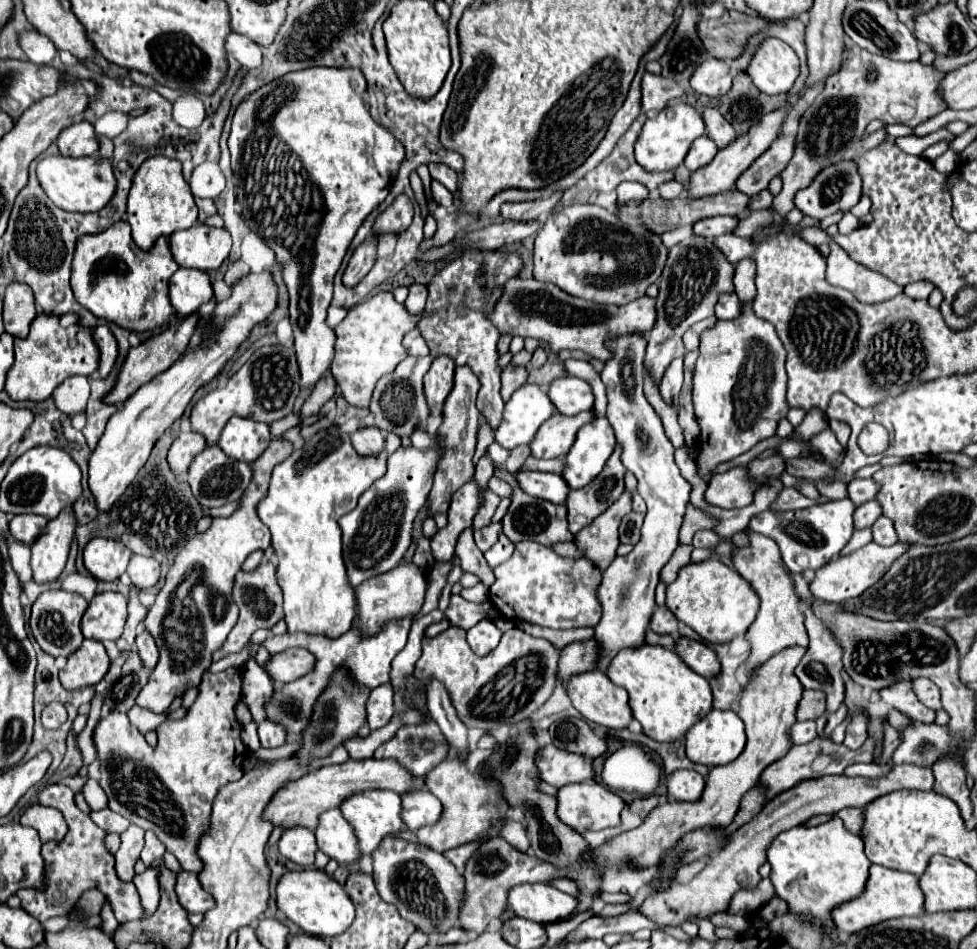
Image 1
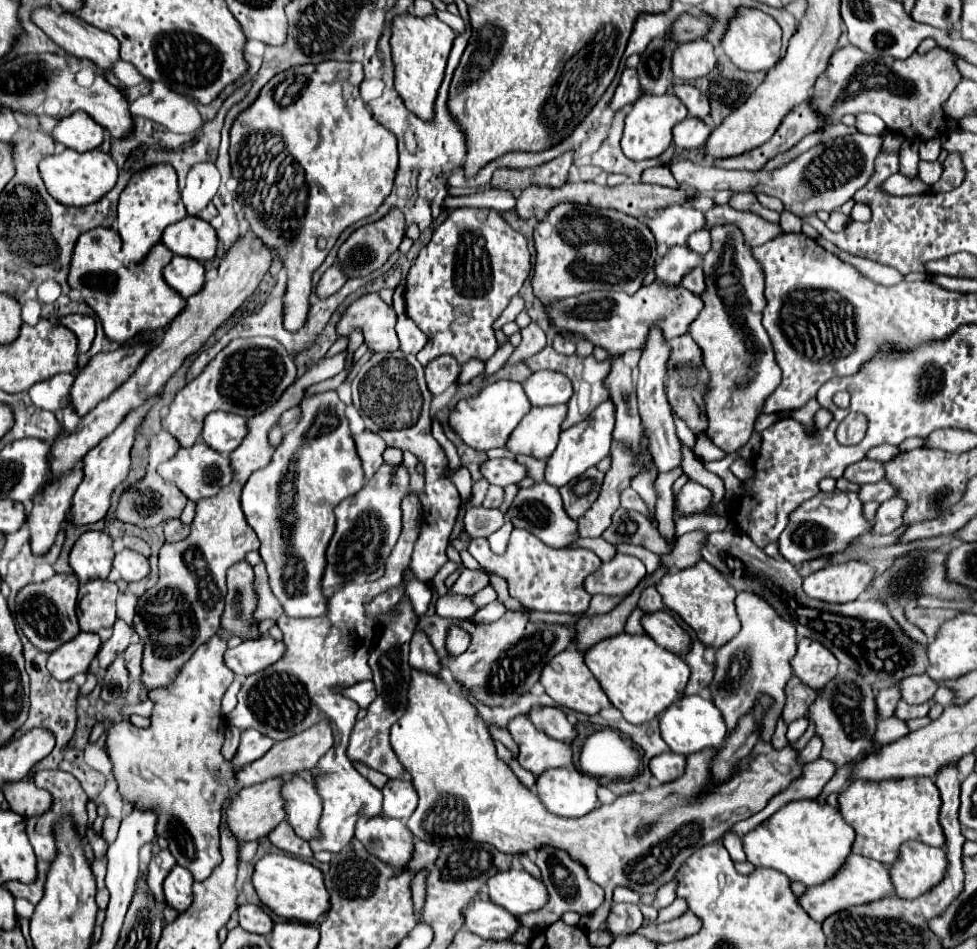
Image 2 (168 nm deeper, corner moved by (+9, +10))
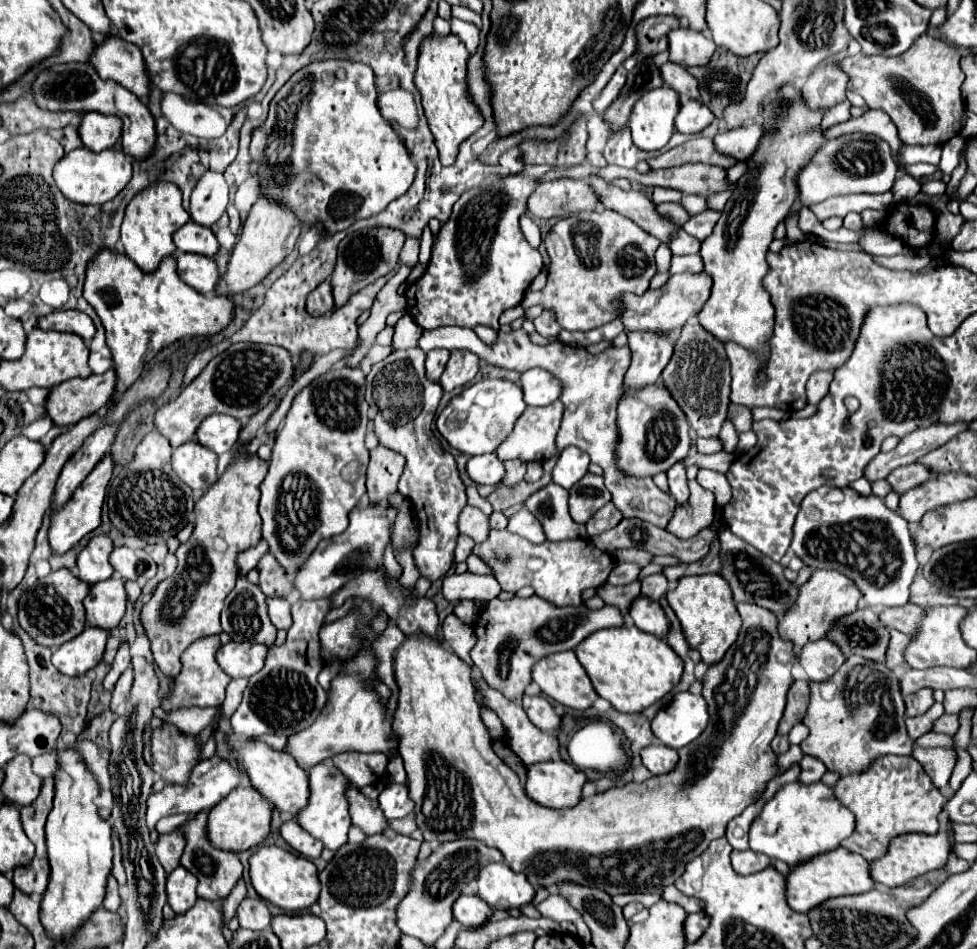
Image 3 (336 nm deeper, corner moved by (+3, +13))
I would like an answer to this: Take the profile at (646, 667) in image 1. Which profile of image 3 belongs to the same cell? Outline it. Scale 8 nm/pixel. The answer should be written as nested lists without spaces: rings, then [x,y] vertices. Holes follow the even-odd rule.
[[[605,628],[593,632],[575,648],[577,660],[583,664],[595,692],[611,702],[619,712],[641,712],[663,698],[681,678],[683,660],[671,650],[671,646],[639,628]]]

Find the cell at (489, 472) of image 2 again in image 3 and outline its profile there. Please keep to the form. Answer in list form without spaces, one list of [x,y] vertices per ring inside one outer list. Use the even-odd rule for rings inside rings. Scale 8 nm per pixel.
[[[481,454],[471,456],[467,460],[465,472],[475,484],[499,484],[505,474],[505,468],[495,454]]]

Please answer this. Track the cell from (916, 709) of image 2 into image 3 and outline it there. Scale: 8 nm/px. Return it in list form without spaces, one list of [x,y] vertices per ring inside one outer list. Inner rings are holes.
[[[935,702],[925,714],[915,716],[915,718],[907,718],[907,732],[909,732],[909,736],[911,736],[913,740],[917,740],[919,736],[931,732],[935,720],[937,720],[941,714],[943,714],[943,704],[937,704],[937,702]]]

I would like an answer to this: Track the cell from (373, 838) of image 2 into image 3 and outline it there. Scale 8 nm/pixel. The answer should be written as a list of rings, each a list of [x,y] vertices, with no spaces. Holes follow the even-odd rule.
[[[349,784],[345,798],[349,800],[349,814],[353,824],[361,826],[367,834],[379,834],[387,828],[387,820],[379,810],[377,802],[365,798],[357,788]]]

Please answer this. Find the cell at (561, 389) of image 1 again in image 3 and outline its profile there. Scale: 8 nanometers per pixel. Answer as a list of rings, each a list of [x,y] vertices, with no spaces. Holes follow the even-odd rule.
[[[531,368],[521,374],[521,388],[527,406],[553,404],[561,394],[561,384],[545,370]]]

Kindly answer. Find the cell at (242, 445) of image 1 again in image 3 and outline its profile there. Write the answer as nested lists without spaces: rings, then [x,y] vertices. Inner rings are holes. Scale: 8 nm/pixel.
[[[213,414],[201,422],[195,436],[197,436],[197,442],[201,442],[205,448],[215,452],[217,456],[223,456],[235,448],[239,430],[241,430],[241,424],[233,416]]]

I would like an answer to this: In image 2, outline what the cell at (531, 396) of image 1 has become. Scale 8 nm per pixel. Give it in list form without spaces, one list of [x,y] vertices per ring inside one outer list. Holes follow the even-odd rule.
[[[495,381],[491,385],[485,385],[477,395],[459,401],[449,417],[449,423],[469,447],[489,451],[493,447],[505,447],[509,435],[529,411],[531,411],[531,401],[527,399],[521,383]]]

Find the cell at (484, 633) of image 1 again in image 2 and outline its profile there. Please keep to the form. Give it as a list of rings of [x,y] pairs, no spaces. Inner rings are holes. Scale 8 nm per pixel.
[[[493,601],[493,603],[489,603],[487,607],[479,609],[475,615],[471,615],[471,621],[473,621],[475,625],[493,623],[493,621],[497,621],[499,617],[503,617],[503,613],[505,613],[505,607],[503,607],[499,601]]]

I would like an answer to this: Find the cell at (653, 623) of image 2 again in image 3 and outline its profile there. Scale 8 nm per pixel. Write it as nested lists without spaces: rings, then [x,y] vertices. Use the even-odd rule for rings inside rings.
[[[637,596],[629,606],[629,616],[633,618],[633,622],[639,630],[653,634],[657,638],[667,636],[669,622],[667,622],[661,606],[655,600],[649,600],[647,596]]]

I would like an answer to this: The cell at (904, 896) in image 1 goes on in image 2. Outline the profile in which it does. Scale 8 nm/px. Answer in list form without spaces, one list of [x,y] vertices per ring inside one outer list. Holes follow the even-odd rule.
[[[849,855],[847,867],[843,867],[831,881],[823,883],[823,885],[815,885],[809,887],[807,893],[799,899],[799,903],[803,905],[803,909],[815,919],[815,921],[823,921],[829,915],[835,915],[839,911],[845,911],[847,907],[855,907],[855,905],[867,905],[885,897],[895,895],[895,887],[891,883],[889,877],[889,867],[875,861],[875,859],[867,859],[861,855]]]

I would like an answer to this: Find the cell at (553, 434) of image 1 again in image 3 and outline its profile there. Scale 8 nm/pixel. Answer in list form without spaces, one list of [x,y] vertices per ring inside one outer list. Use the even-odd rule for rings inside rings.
[[[553,402],[553,404],[543,406],[543,408],[527,406],[523,416],[513,426],[513,432],[499,444],[497,458],[501,458],[503,462],[513,460],[513,458],[517,458],[521,462],[543,462],[543,460],[557,456],[555,434],[557,434],[559,424],[561,424],[561,416],[563,416],[563,404],[561,402]]]

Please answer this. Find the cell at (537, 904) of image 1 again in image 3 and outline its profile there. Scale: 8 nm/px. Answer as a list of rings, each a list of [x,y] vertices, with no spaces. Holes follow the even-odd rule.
[[[487,864],[477,872],[477,896],[483,898],[491,908],[509,910],[529,904],[535,896],[533,886],[525,874],[513,872],[507,864]]]

